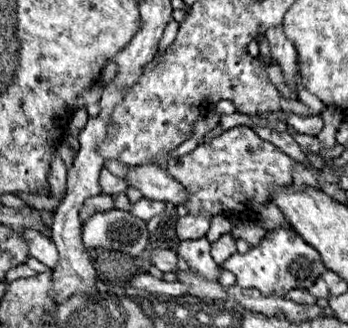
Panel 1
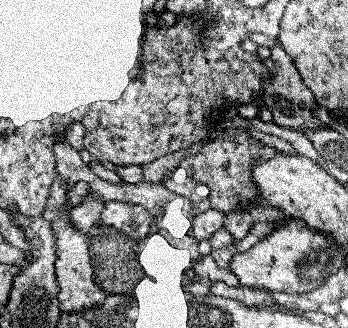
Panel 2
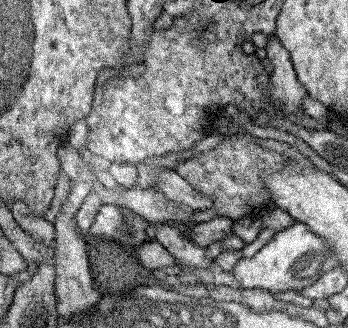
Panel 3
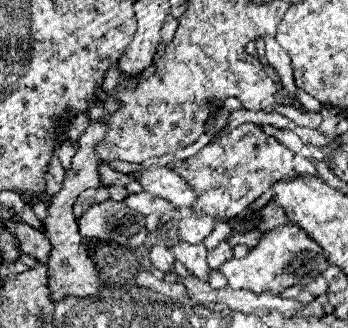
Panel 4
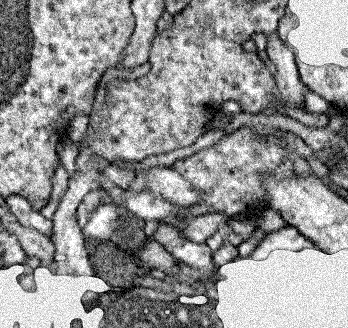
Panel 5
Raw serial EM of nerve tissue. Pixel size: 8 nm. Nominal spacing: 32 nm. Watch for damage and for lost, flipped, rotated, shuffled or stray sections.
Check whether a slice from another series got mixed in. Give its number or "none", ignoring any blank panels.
none

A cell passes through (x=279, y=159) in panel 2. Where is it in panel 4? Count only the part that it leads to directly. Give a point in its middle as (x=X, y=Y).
(x=347, y=235)

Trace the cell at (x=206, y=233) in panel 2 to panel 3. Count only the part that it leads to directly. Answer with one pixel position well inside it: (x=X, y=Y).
(x=206, y=235)

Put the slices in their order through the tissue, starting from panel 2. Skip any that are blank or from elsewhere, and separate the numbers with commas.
2, 3, 5, 4, 1

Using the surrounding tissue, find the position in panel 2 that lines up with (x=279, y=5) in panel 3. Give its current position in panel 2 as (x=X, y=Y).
(x=281, y=9)

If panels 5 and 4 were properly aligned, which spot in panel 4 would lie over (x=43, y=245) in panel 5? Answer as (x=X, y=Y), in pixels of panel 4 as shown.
(x=38, y=242)

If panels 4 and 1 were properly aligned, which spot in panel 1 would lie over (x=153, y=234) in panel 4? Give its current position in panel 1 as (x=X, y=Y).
(x=153, y=238)

